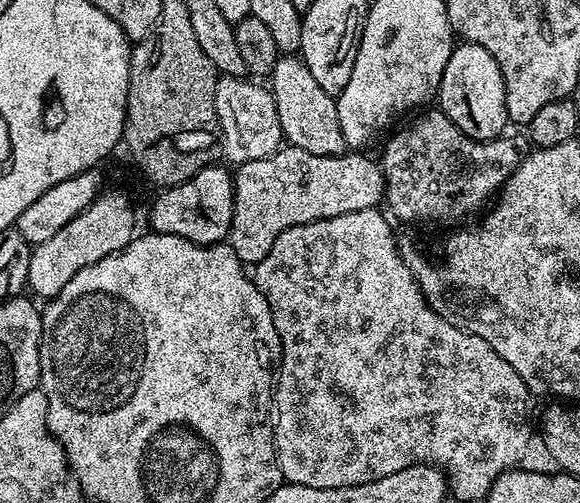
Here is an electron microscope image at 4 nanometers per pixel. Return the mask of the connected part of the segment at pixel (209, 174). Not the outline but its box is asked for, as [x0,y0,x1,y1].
[148,167,234,244]

